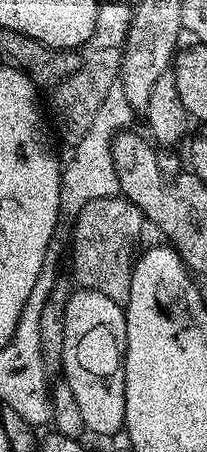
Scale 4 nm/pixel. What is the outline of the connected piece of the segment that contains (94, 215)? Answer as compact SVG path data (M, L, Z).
M123 196L115 197L94 198L79 207L74 218L76 227L72 230L72 274L76 277L77 287L102 292L102 296L110 296L110 300L126 304L130 300L130 280L134 265L132 238L139 236L140 229L146 226L146 219L131 200Z

